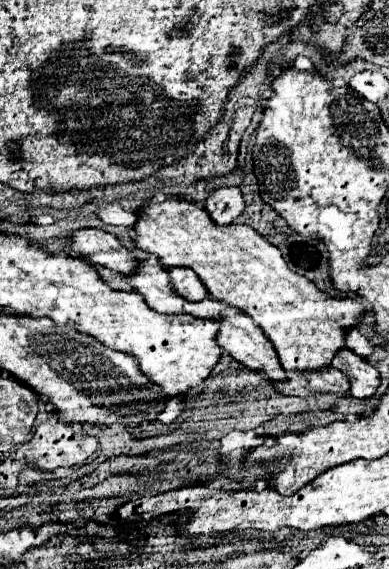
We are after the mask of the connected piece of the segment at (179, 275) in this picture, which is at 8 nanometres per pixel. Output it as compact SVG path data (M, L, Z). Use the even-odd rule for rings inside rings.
M172 267L170 271L172 277L172 287L186 297L188 301L202 301L208 297L208 291L204 287L204 283L196 277L196 273L192 273L192 269L188 267Z

